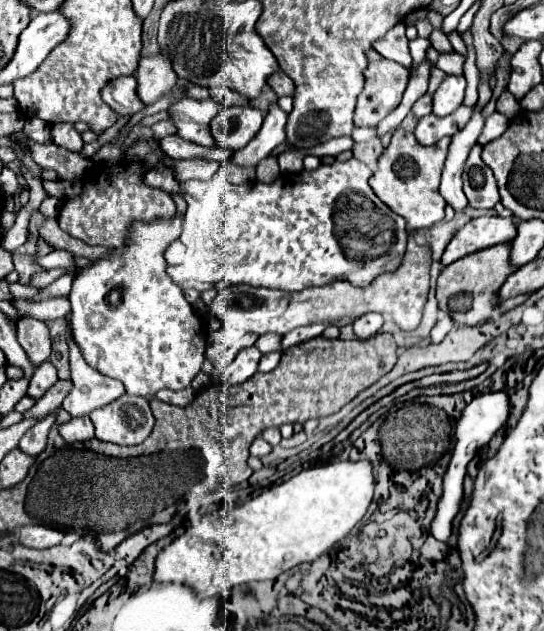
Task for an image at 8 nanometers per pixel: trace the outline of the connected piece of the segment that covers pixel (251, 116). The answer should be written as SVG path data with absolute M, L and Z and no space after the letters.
M225 107L211 121L211 135L217 145L237 151L257 135L263 119L265 111L253 107Z

